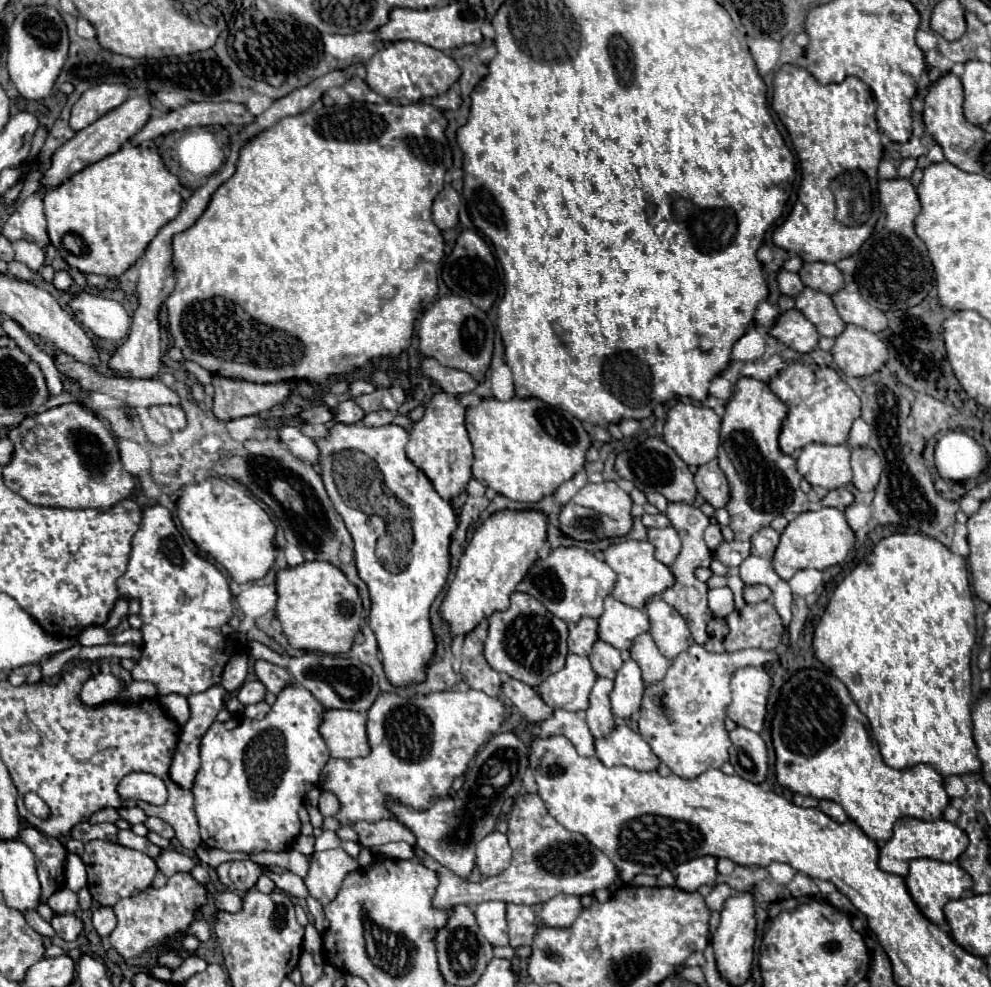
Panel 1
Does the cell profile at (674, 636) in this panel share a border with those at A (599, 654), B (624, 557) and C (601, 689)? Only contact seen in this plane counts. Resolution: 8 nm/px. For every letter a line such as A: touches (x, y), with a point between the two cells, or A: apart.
A: apart
B: touches (649, 598)
C: apart

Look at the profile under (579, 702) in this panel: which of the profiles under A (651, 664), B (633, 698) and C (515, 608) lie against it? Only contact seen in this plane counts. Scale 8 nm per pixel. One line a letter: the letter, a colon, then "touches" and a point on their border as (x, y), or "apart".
A: apart
B: apart
C: touches (555, 672)

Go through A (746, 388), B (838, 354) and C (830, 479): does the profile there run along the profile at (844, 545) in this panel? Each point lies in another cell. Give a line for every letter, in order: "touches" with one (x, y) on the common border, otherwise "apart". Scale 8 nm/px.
A: touches (800, 512)
B: apart
C: apart

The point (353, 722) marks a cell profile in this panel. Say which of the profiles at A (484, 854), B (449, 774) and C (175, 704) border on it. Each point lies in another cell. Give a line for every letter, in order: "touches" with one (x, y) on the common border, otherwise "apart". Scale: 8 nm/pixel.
A: apart
B: touches (367, 741)
C: apart

